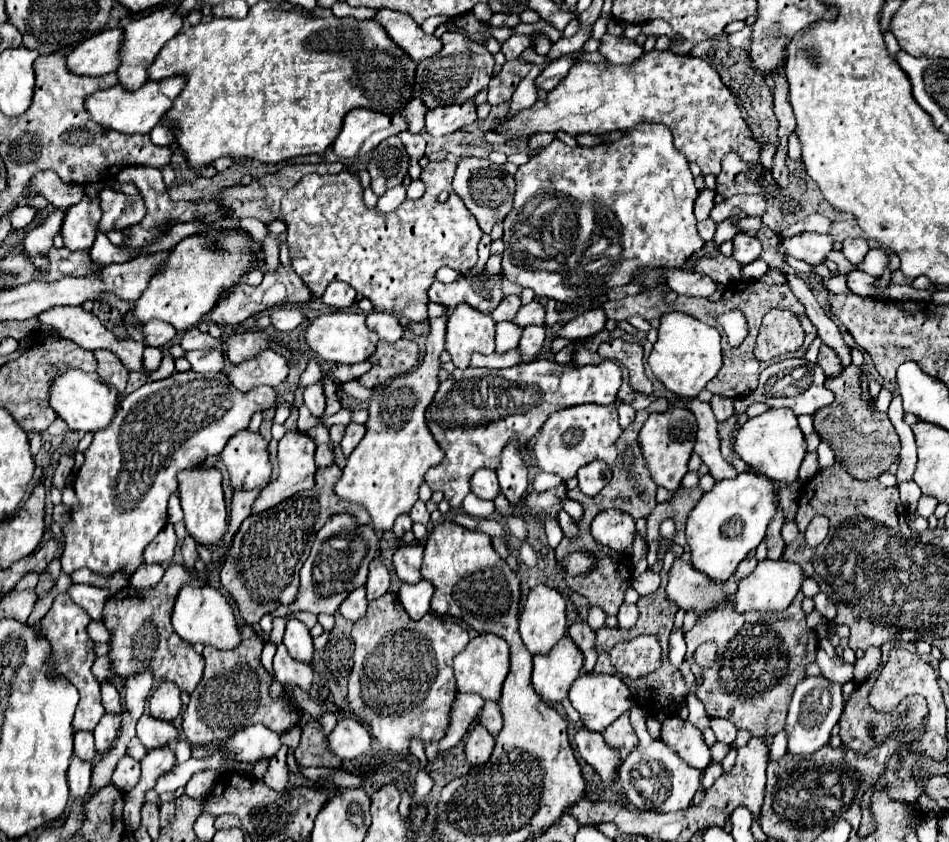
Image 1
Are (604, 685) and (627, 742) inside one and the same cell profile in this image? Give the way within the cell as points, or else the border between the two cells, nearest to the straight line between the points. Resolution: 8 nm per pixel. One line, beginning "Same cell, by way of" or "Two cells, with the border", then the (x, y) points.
Two cells, with the border (603, 733), (614, 720), (618, 719), (618, 716), (627, 712)

